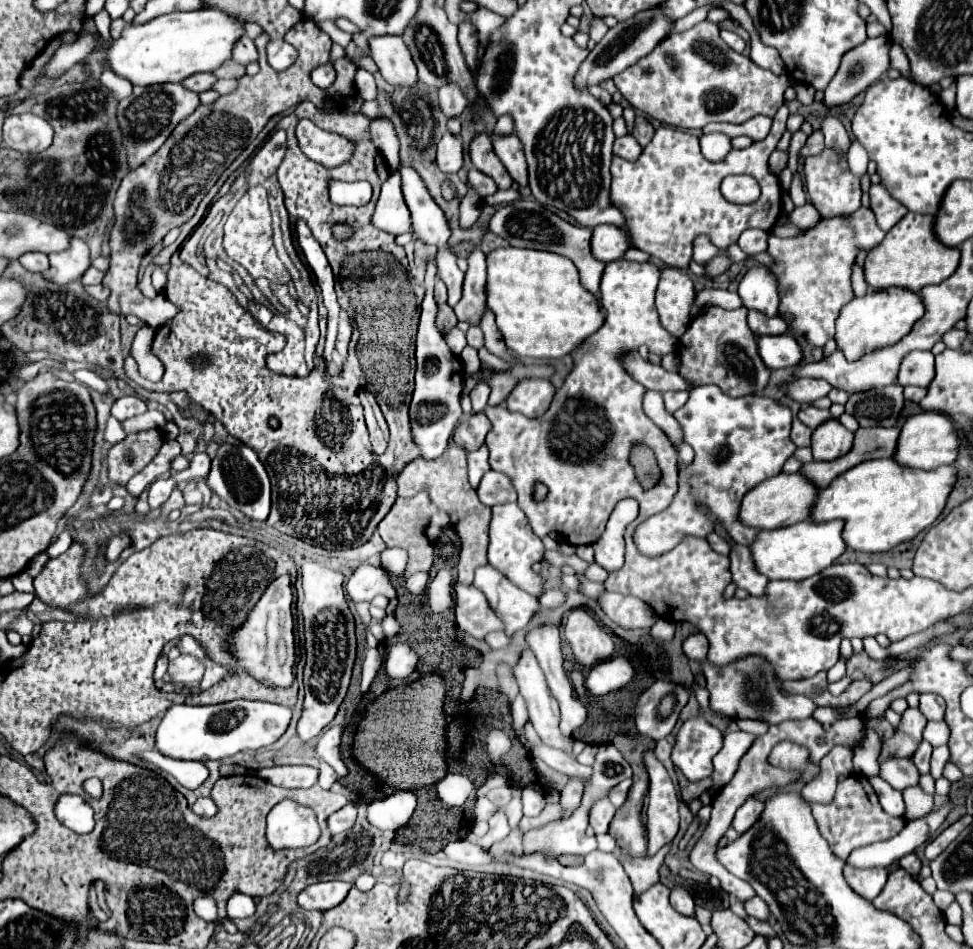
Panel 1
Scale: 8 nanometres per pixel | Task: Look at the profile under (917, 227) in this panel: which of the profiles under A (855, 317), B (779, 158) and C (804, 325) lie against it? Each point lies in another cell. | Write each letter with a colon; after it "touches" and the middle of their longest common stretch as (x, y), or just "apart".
A: touches (896, 287)
B: apart
C: touches (877, 244)

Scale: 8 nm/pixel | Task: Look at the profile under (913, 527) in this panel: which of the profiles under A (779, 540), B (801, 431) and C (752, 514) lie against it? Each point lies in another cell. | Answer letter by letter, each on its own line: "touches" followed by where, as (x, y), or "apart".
A: touches (841, 531)
B: apart
C: touches (812, 504)

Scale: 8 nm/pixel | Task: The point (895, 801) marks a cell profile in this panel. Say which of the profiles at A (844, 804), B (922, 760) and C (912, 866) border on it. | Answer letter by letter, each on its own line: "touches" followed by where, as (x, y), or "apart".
A: touches (879, 801)
B: apart
C: apart

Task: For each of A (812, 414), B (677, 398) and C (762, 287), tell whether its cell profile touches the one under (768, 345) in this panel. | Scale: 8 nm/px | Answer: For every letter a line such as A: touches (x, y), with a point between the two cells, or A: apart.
A: apart
B: apart
C: apart

